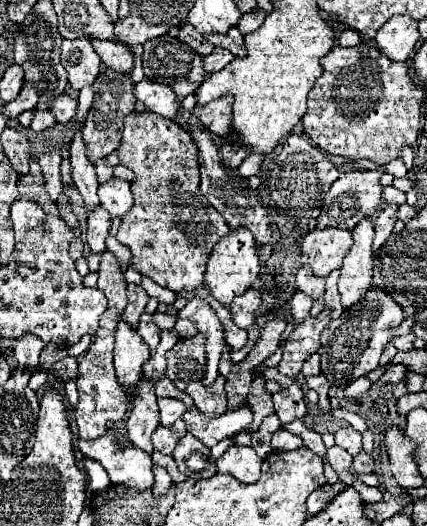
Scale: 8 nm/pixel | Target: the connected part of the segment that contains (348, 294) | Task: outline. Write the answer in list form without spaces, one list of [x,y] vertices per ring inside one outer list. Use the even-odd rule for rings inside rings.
[[[362,219],[356,229],[352,231],[354,235],[354,245],[344,257],[344,265],[340,269],[340,281],[338,281],[338,291],[340,291],[340,301],[342,307],[348,309],[356,301],[364,299],[364,293],[368,293],[372,283],[372,239],[374,239],[374,225],[370,219]]]

